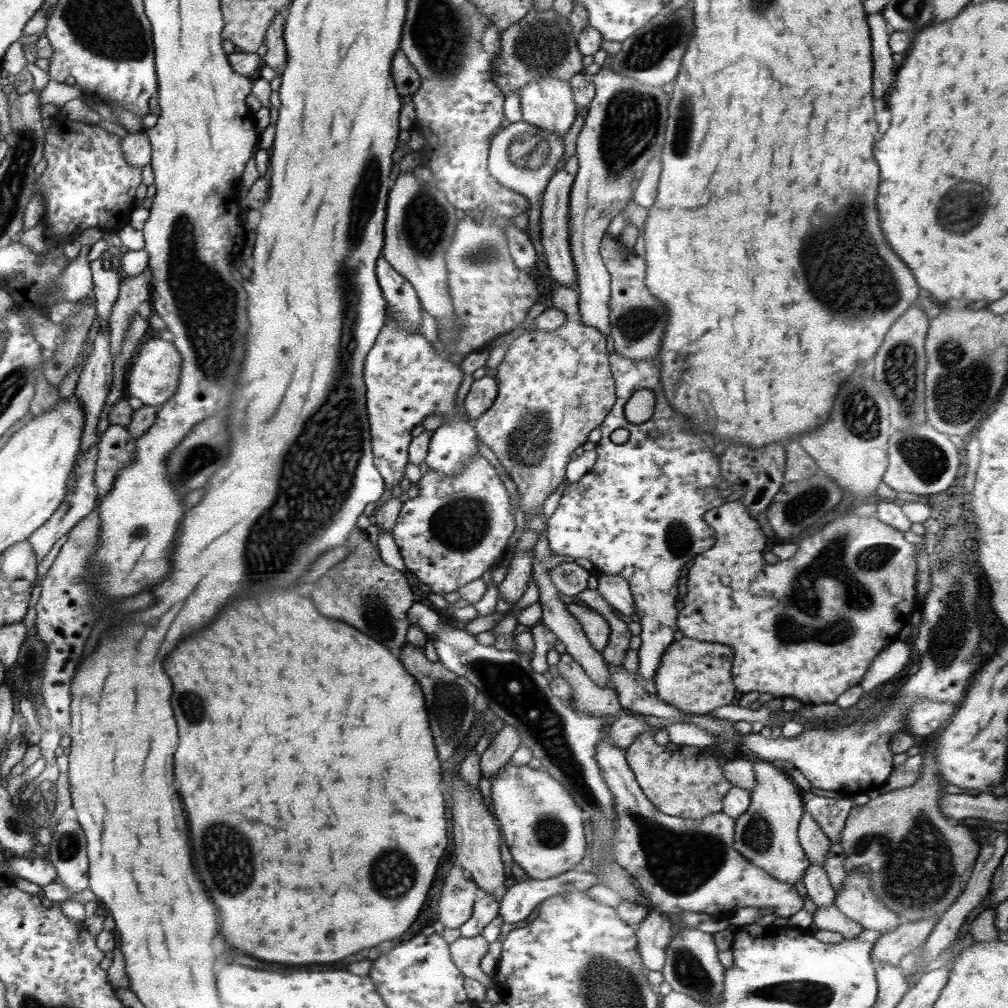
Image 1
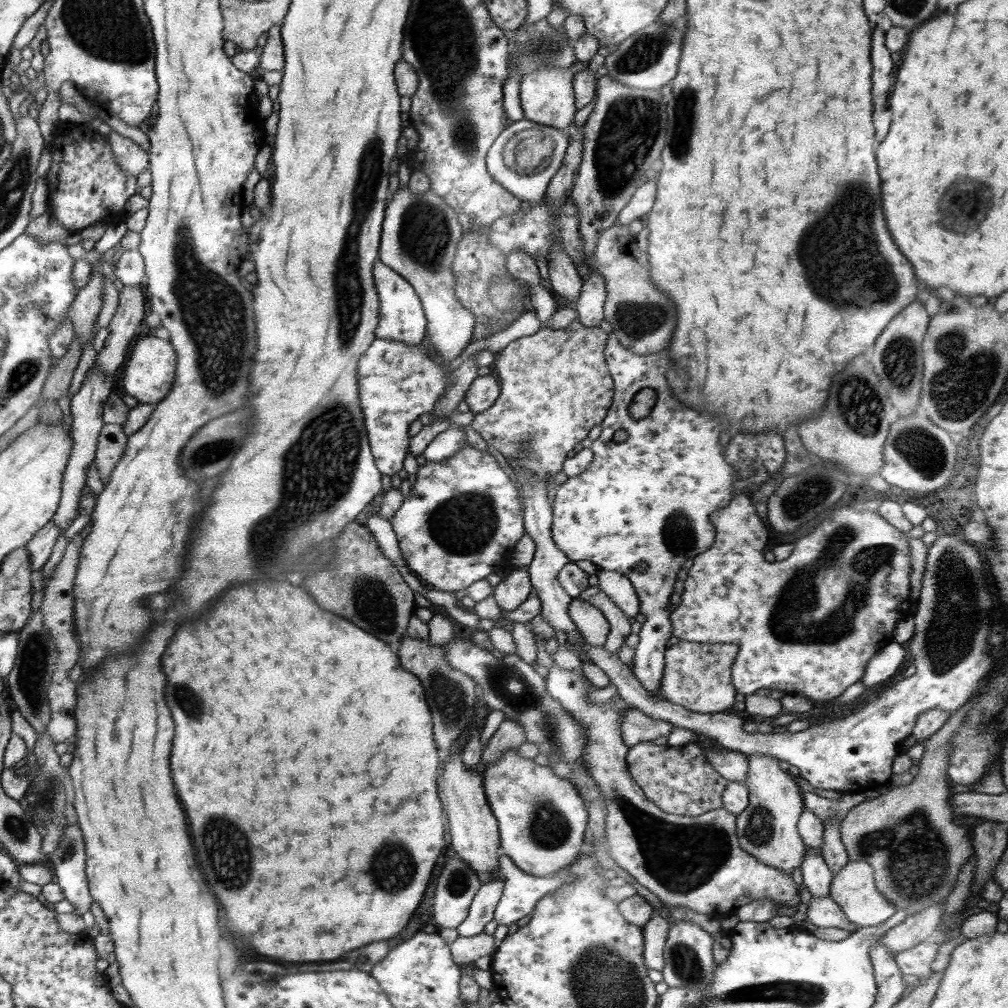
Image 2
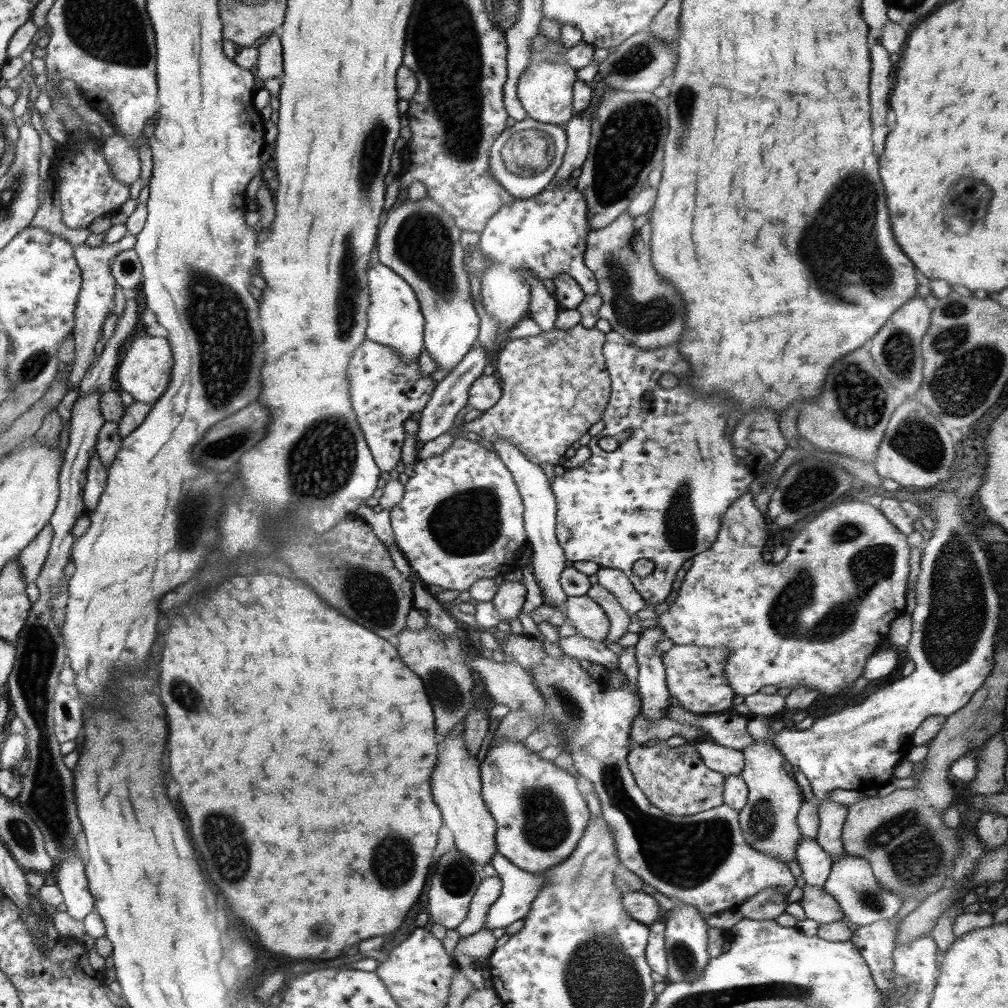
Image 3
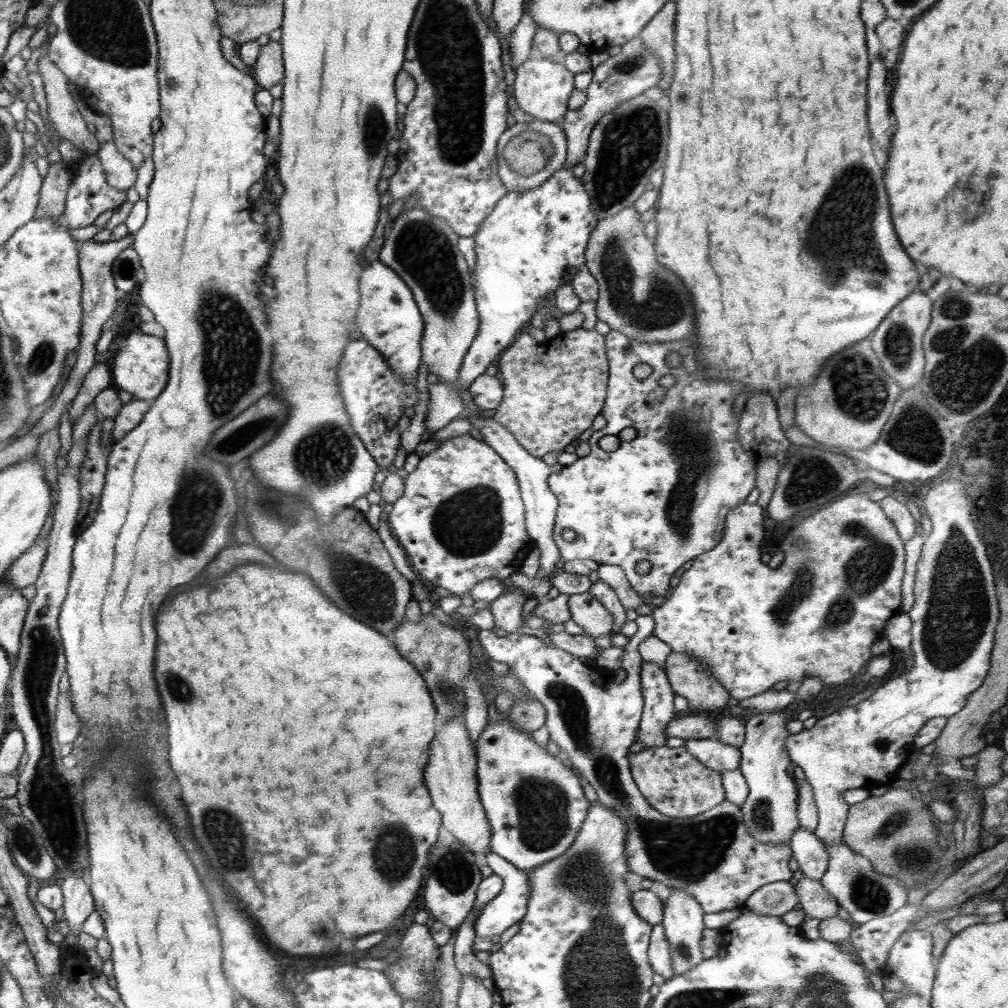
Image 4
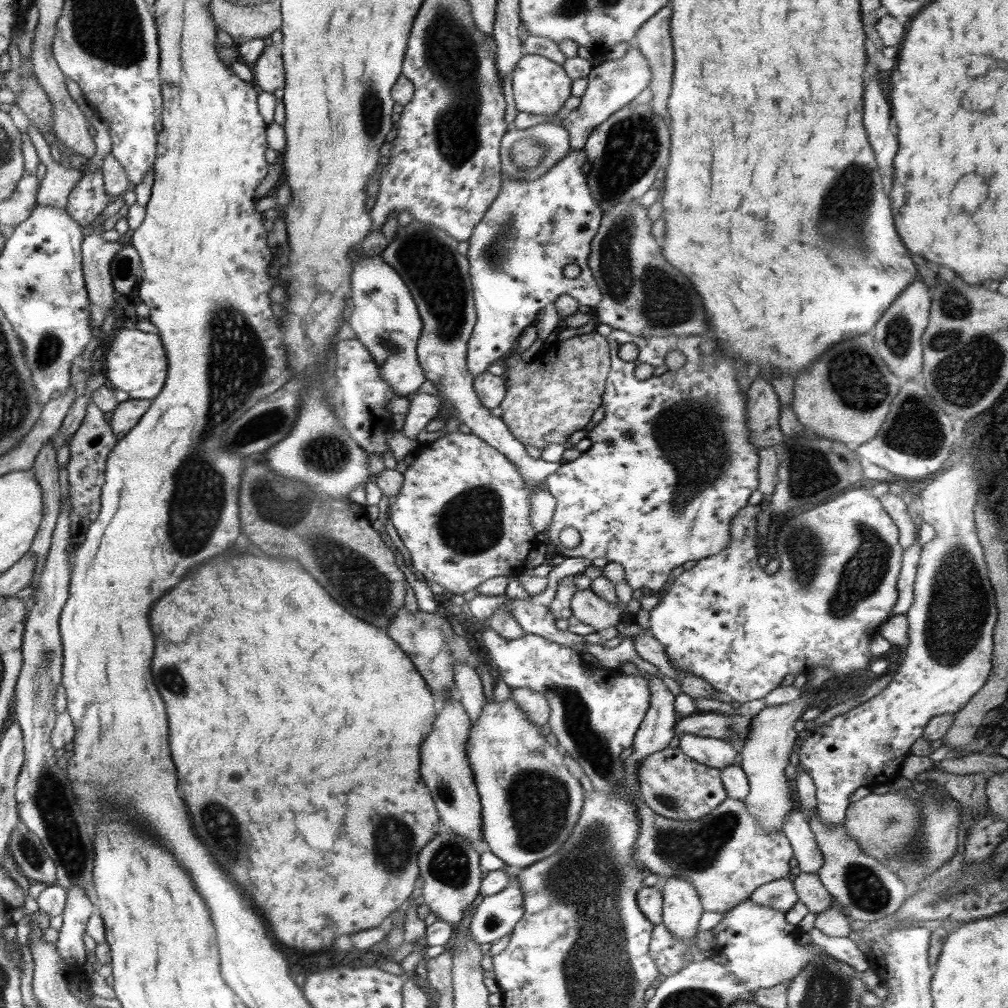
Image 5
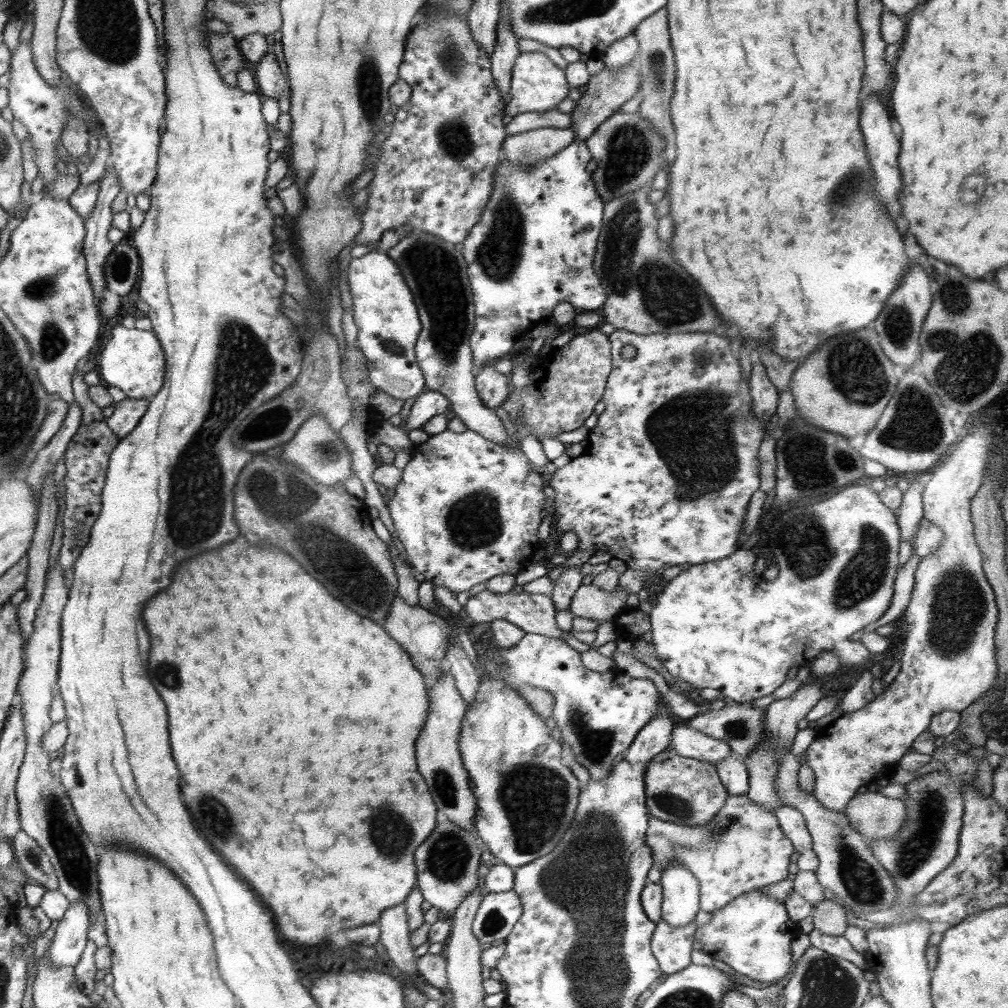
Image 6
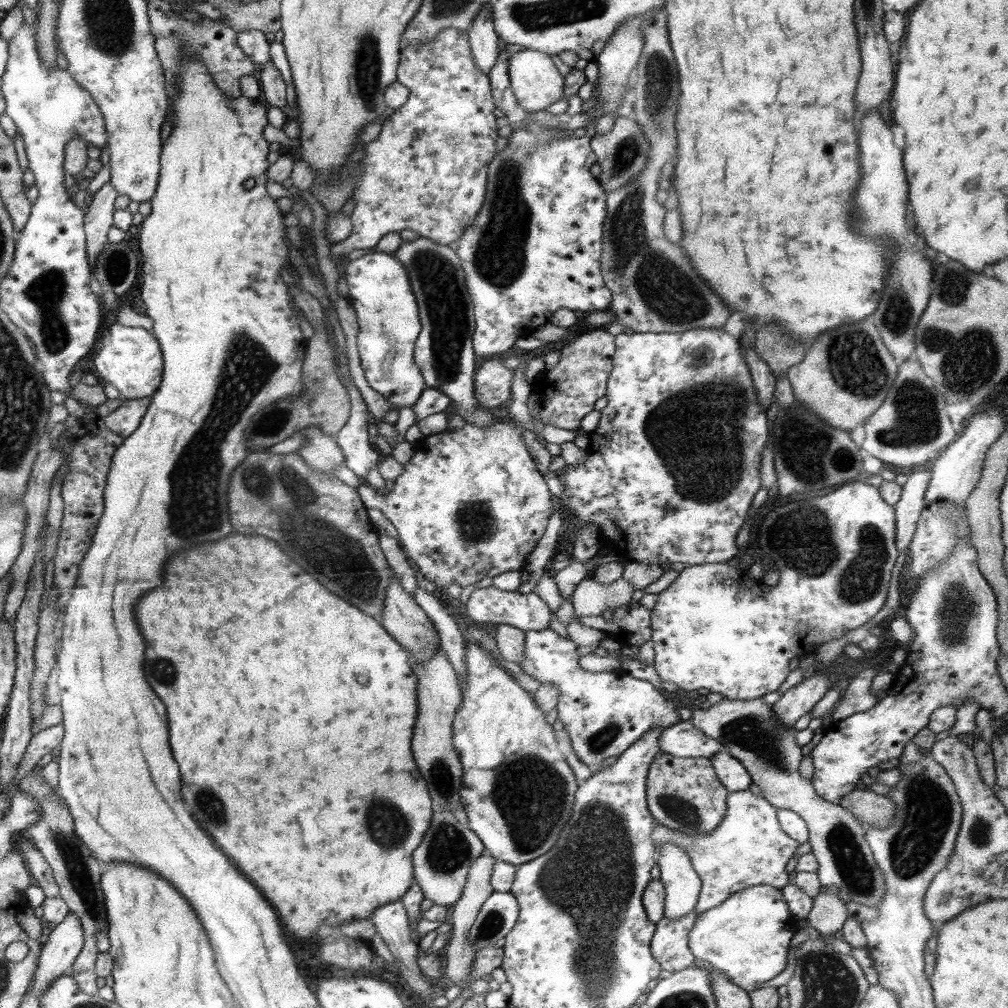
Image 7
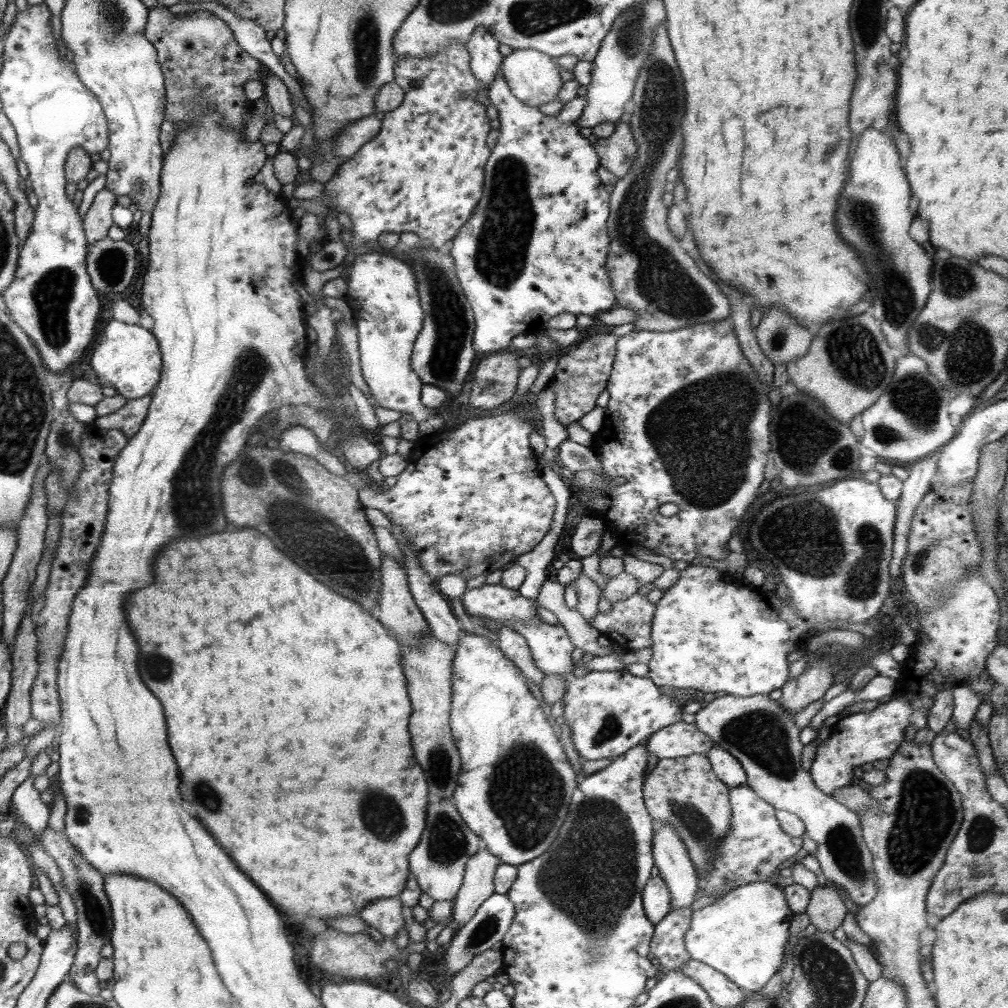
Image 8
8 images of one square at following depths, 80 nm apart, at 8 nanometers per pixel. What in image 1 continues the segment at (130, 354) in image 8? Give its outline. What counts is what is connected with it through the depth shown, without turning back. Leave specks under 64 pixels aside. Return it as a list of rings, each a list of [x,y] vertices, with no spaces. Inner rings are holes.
[[[148,338],[141,342],[128,366],[125,378],[127,397],[141,400],[146,406],[158,406],[174,397],[180,380],[182,358],[175,346],[162,338]]]

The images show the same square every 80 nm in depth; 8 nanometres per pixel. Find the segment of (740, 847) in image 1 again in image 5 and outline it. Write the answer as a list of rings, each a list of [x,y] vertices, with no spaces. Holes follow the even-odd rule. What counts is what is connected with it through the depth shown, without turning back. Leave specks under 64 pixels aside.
[[[805,690],[800,697],[788,704],[777,704],[760,710],[753,716],[747,740],[739,748],[739,763],[750,786],[745,798],[746,807],[750,816],[754,817],[754,821],[762,826],[766,833],[782,832],[786,815],[796,807],[791,783],[786,780],[785,768],[790,764],[790,754],[799,735],[794,731],[794,724],[814,699],[814,694]]]

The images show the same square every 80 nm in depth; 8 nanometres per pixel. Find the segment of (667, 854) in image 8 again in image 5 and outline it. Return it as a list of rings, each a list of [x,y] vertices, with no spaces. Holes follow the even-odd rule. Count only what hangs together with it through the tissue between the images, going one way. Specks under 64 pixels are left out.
[[[668,877],[663,894],[662,924],[672,933],[672,937],[682,939],[690,944],[698,930],[699,920],[703,913],[703,906],[696,889],[690,882],[680,877]]]

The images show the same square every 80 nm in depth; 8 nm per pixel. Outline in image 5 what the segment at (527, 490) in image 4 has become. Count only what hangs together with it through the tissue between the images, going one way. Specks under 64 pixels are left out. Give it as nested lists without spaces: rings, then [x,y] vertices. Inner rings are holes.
[[[414,218],[405,227],[400,226],[395,236],[396,238],[388,243],[380,255],[386,264],[400,274],[400,278],[406,282],[416,301],[423,324],[416,354],[425,378],[438,389],[439,395],[458,410],[459,419],[471,428],[472,433],[498,450],[516,466],[524,479],[524,484],[533,490],[529,496],[532,530],[536,535],[541,532],[545,532],[546,535],[557,500],[550,491],[542,489],[541,482],[558,471],[561,464],[530,458],[524,445],[510,432],[501,417],[492,415],[489,408],[482,406],[474,391],[474,376],[468,371],[467,352],[468,340],[476,325],[477,312],[468,257],[458,253],[458,242],[445,230],[425,225]]]

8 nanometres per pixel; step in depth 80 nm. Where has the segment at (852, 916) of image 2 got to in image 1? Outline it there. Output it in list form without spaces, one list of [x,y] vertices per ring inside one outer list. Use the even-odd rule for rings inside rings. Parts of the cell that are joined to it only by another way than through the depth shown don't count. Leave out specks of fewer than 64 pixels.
[[[865,865],[846,873],[842,889],[835,893],[834,904],[842,914],[858,922],[863,929],[877,930],[882,935],[892,932],[903,921],[872,892],[870,867]]]

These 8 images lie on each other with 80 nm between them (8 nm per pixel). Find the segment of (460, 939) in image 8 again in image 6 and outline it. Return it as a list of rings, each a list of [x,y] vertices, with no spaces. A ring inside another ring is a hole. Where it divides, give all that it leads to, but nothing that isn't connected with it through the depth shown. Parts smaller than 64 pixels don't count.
[[[516,891],[488,893],[475,914],[473,936],[482,946],[504,942],[522,911],[523,904]]]

